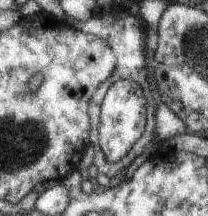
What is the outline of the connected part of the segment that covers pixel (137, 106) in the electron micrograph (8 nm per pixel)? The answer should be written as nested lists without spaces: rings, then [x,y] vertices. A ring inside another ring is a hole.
[[[128,79],[110,83],[99,106],[99,147],[108,162],[120,160],[140,138],[145,127],[146,101],[141,86]]]

